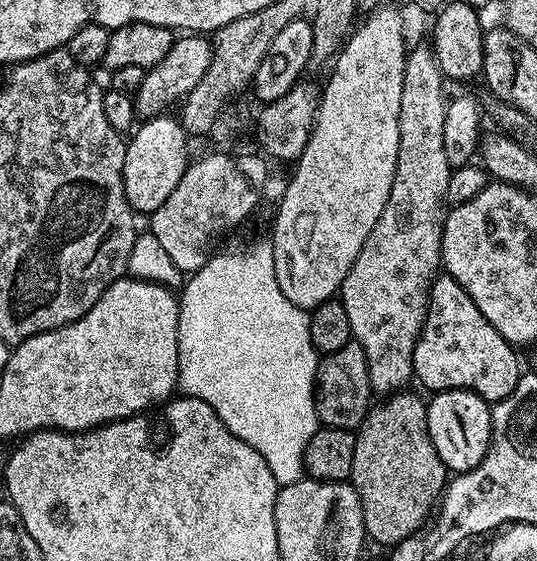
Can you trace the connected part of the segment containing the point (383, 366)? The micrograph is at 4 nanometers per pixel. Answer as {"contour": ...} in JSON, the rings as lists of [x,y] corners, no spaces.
{"contour":[[[431,46],[416,47],[407,52],[402,81],[402,105],[398,117],[398,161],[394,169],[394,185],[390,185],[390,197],[386,197],[386,209],[378,217],[378,225],[370,229],[358,261],[346,273],[338,292],[338,298],[350,317],[352,339],[362,345],[368,362],[370,385],[373,392],[396,393],[413,378],[412,358],[414,345],[428,316],[428,291],[432,281],[441,270],[440,242],[444,232],[444,216],[448,198],[448,182],[453,167],[447,163],[445,146],[442,145],[443,119],[446,106],[444,99],[446,80],[436,63]]]}

